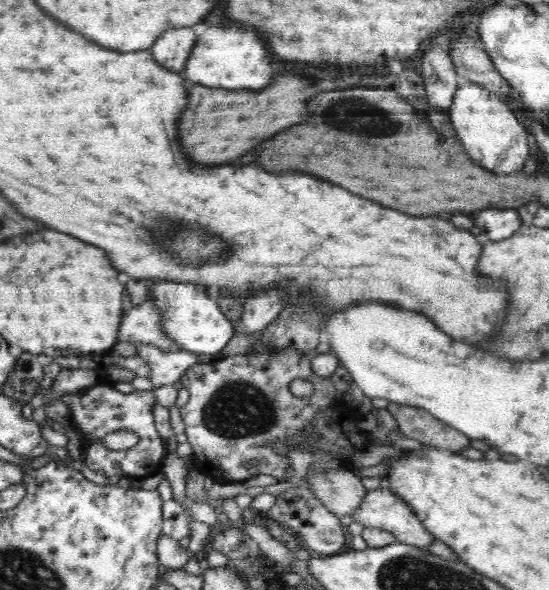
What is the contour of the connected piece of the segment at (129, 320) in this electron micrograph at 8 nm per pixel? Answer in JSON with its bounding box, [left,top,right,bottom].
[117,300,182,351]

